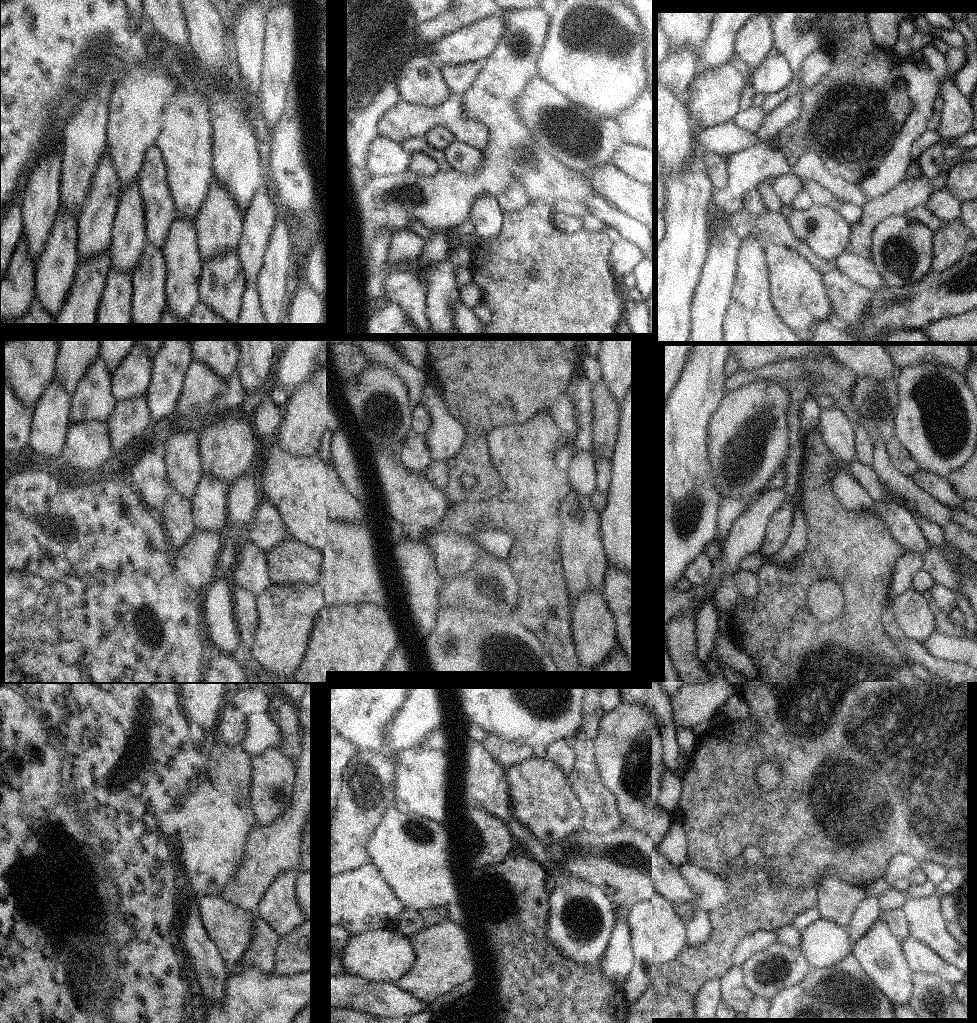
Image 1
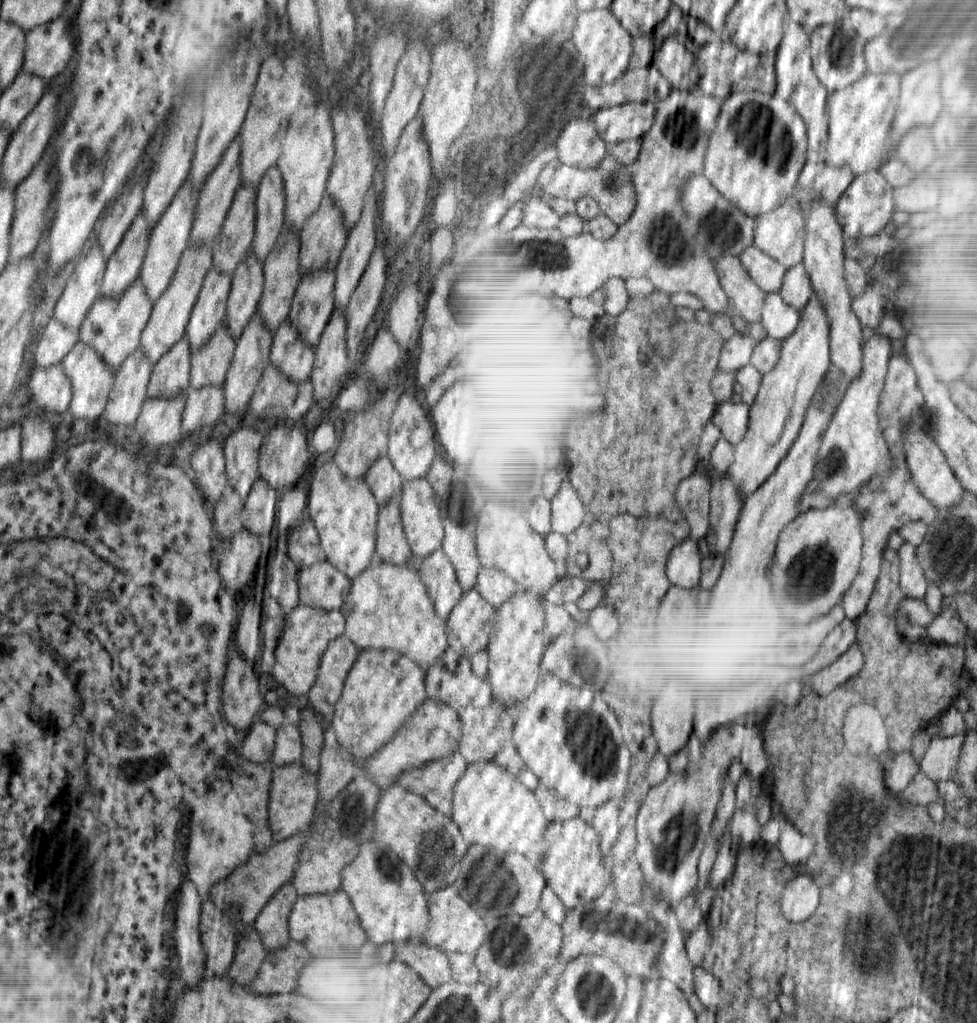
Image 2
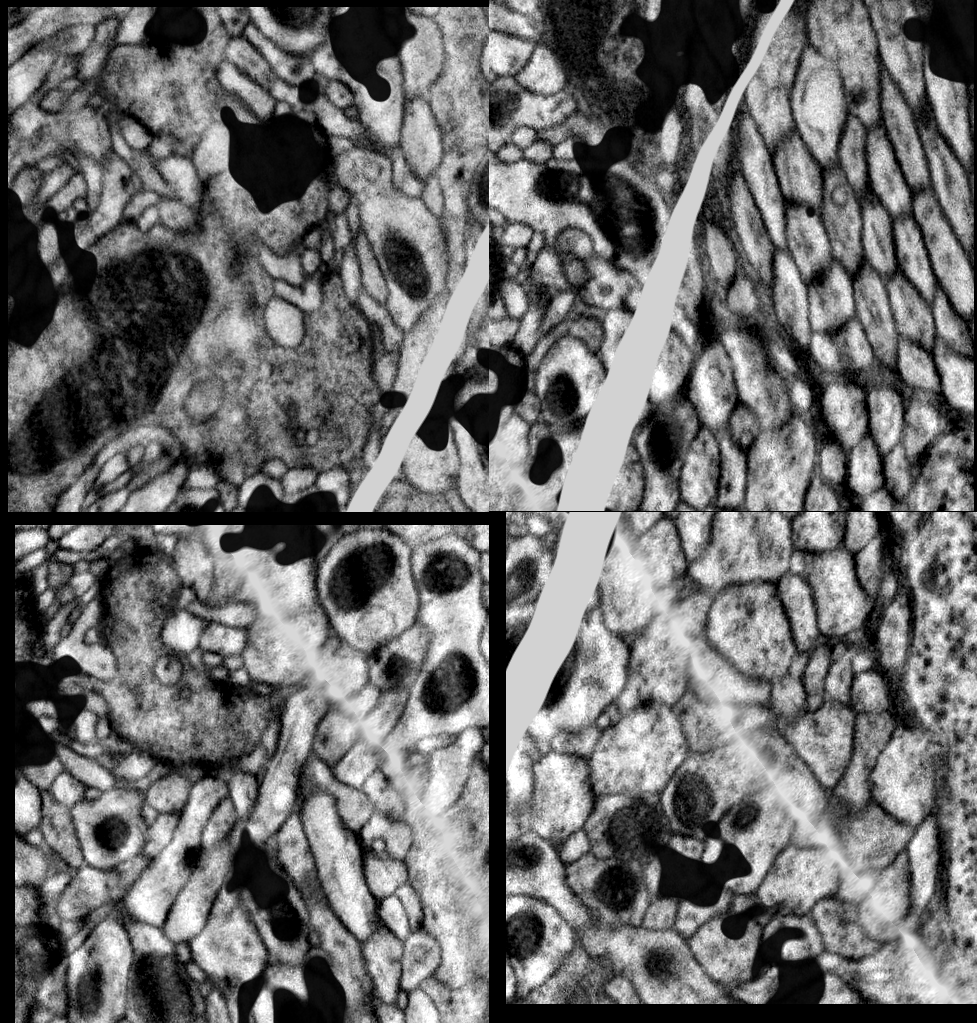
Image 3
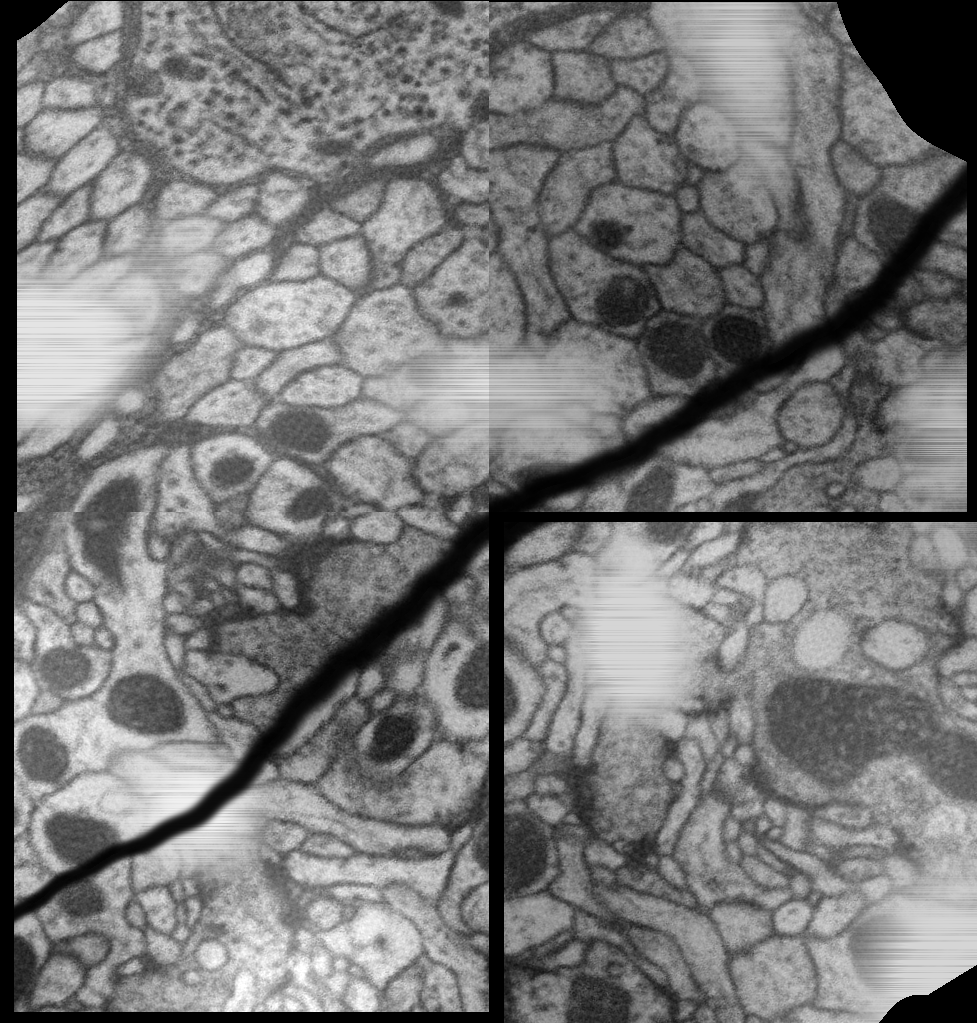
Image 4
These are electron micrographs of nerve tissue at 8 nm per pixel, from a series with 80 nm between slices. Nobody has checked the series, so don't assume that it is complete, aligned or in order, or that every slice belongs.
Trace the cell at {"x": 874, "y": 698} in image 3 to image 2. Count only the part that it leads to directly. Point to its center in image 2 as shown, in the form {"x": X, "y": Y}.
{"x": 258, "y": 740}

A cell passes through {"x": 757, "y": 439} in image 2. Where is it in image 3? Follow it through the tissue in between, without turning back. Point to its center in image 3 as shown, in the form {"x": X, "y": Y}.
{"x": 338, "y": 853}

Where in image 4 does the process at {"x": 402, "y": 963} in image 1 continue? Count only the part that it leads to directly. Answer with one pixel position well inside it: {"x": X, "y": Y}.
{"x": 708, "y": 135}

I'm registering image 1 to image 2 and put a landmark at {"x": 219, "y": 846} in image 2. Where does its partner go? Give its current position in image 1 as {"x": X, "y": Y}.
{"x": 208, "y": 841}

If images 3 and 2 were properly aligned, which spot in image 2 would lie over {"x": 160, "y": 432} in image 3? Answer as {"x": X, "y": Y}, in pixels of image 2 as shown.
{"x": 917, "y": 1017}

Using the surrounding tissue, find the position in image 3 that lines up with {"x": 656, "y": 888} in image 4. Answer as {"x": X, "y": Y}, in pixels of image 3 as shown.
{"x": 56, "y": 78}

